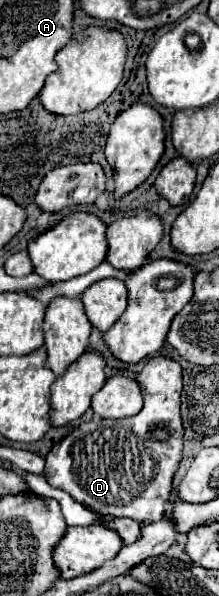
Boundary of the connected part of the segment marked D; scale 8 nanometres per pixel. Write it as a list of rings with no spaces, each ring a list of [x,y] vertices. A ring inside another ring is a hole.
[[[166,356],[150,358],[144,370],[138,374],[138,382],[144,396],[144,406],[136,416],[124,420],[92,418],[74,428],[64,440],[52,446],[46,456],[44,478],[50,486],[68,492],[76,502],[96,510],[102,516],[126,516],[136,522],[158,522],[164,518],[166,502],[172,492],[172,478],[182,460],[182,436],[184,426],[180,418],[180,392],[182,392],[182,368],[178,362]]]

